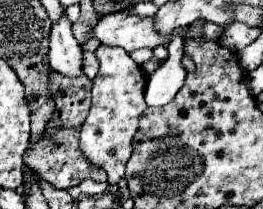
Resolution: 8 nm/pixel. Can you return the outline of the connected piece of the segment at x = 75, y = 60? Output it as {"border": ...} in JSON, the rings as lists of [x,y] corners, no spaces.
{"border":[[[66,16],[52,26],[50,32],[50,66],[54,72],[66,74],[70,78],[82,76],[82,46],[72,34],[72,24]]]}

